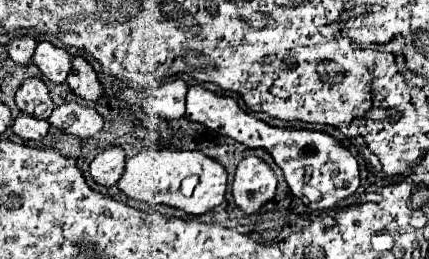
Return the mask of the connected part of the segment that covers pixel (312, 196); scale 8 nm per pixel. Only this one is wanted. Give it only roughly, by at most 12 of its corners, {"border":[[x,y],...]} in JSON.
{"border":[[188,86],[186,118],[266,148],[312,210],[360,186],[358,160],[322,130],[270,126]]}

